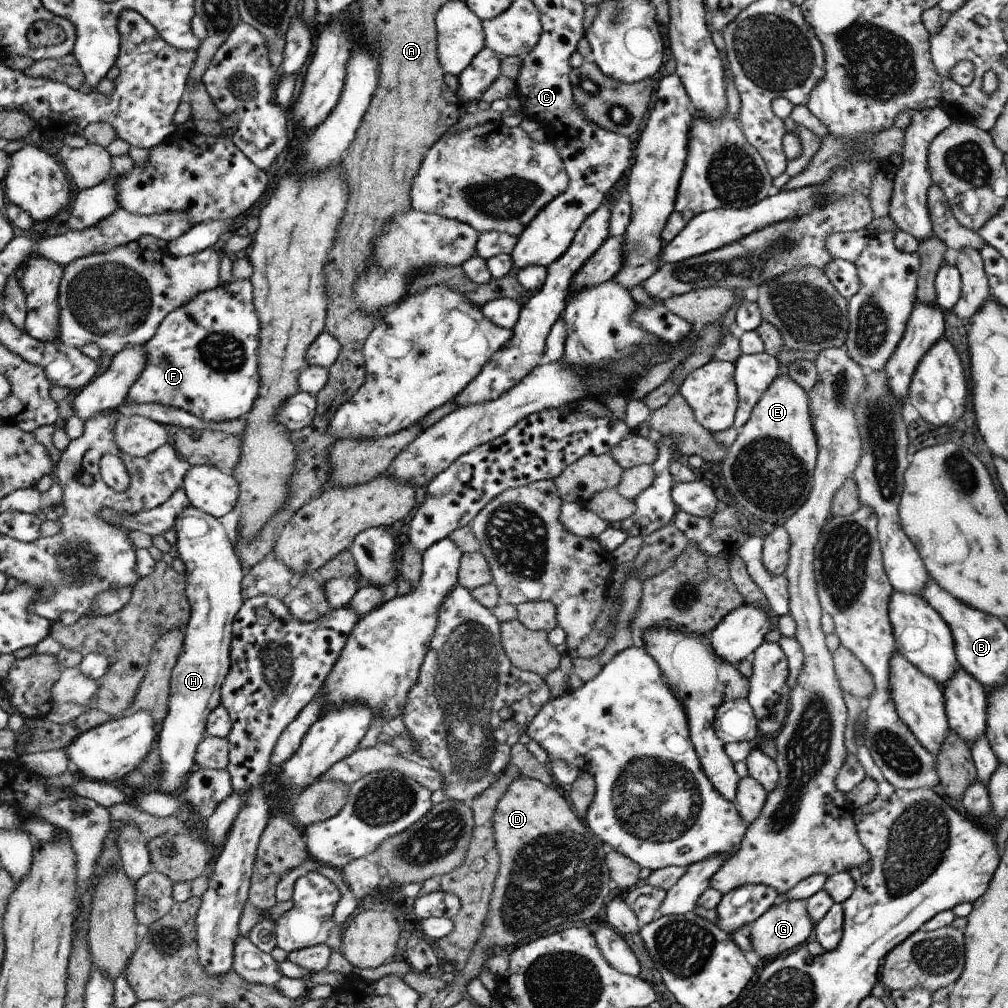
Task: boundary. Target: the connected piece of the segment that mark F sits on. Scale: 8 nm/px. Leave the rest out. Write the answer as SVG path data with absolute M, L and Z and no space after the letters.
M244 279L242 282L234 281L220 284L213 290L200 292L198 296L194 296L193 300L186 302L184 306L176 308L162 320L161 326L158 328L157 334L144 346L148 356L146 356L146 368L140 372L140 376L136 378L136 382L130 386L124 404L148 404L148 403L162 403L166 406L173 406L190 414L194 414L196 418L202 418L207 422L229 422L238 418L244 418L250 412L250 408L254 404L255 398L258 396L259 391L259 374L258 374L258 345L259 345L259 332L261 326L257 312L253 303L253 284Z

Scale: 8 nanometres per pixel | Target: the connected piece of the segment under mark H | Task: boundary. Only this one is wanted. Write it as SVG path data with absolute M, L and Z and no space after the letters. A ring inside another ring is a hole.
M192 505L186 506L176 518L174 530L176 550L188 582L185 595L192 606L192 614L184 630L184 650L173 668L169 715L158 734L159 755L165 764L158 790L170 795L174 795L174 790L182 784L182 778L188 778L188 772L194 766L194 754L208 733L209 715L221 704L221 688L232 664L233 623L244 606L241 590L245 576L236 548L215 516Z

